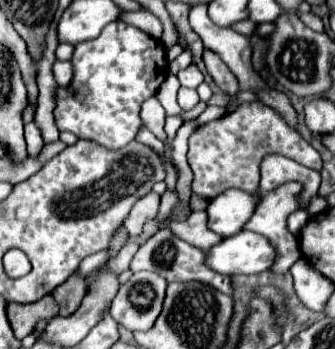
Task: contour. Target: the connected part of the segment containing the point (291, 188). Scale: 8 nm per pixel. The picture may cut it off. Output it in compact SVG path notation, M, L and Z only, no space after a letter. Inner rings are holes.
M286 182L274 190L270 190L266 196L264 196L264 206L260 206L260 210L256 210L256 214L252 216L252 222L248 222L248 230L252 232L260 232L260 234L266 234L266 238L276 246L276 252L278 252L278 258L272 266L274 272L288 272L290 266L300 260L300 250L298 250L298 240L296 236L292 236L292 232L288 230L288 216L294 212L294 210L300 210L300 194L302 194L302 184L298 182Z

